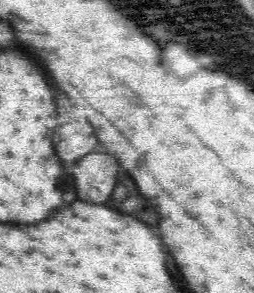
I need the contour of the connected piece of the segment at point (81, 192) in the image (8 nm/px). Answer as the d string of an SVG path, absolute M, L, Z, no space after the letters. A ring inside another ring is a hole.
M98 149L75 163L77 165L71 165L69 171L73 171L79 199L105 203L117 186L119 163L111 155L103 155L103 151Z

